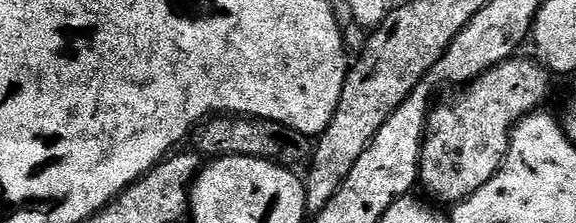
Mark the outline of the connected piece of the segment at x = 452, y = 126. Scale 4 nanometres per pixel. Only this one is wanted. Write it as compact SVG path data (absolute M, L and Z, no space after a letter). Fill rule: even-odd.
M511 58L495 68L489 68L484 75L471 80L465 90L455 91L458 93L451 100L446 100L443 104L435 103L431 107L430 115L426 117L422 153L418 156L418 184L427 192L425 195L431 201L439 200L434 202L446 204L442 206L453 206L476 194L476 190L480 190L484 182L488 182L502 169L502 163L506 161L508 154L510 133L522 119L545 105L542 103L550 92L551 73L537 59L518 59Z

